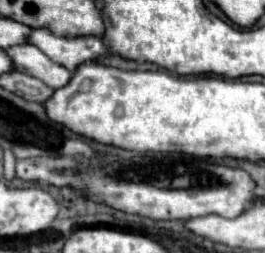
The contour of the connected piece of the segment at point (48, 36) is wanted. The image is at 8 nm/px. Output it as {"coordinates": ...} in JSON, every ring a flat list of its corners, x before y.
{"coordinates":[[40,27,30,31,30,41,44,51,54,63,76,71,78,65,92,61,96,55,106,55,108,47,100,37,58,37,50,29]]}

